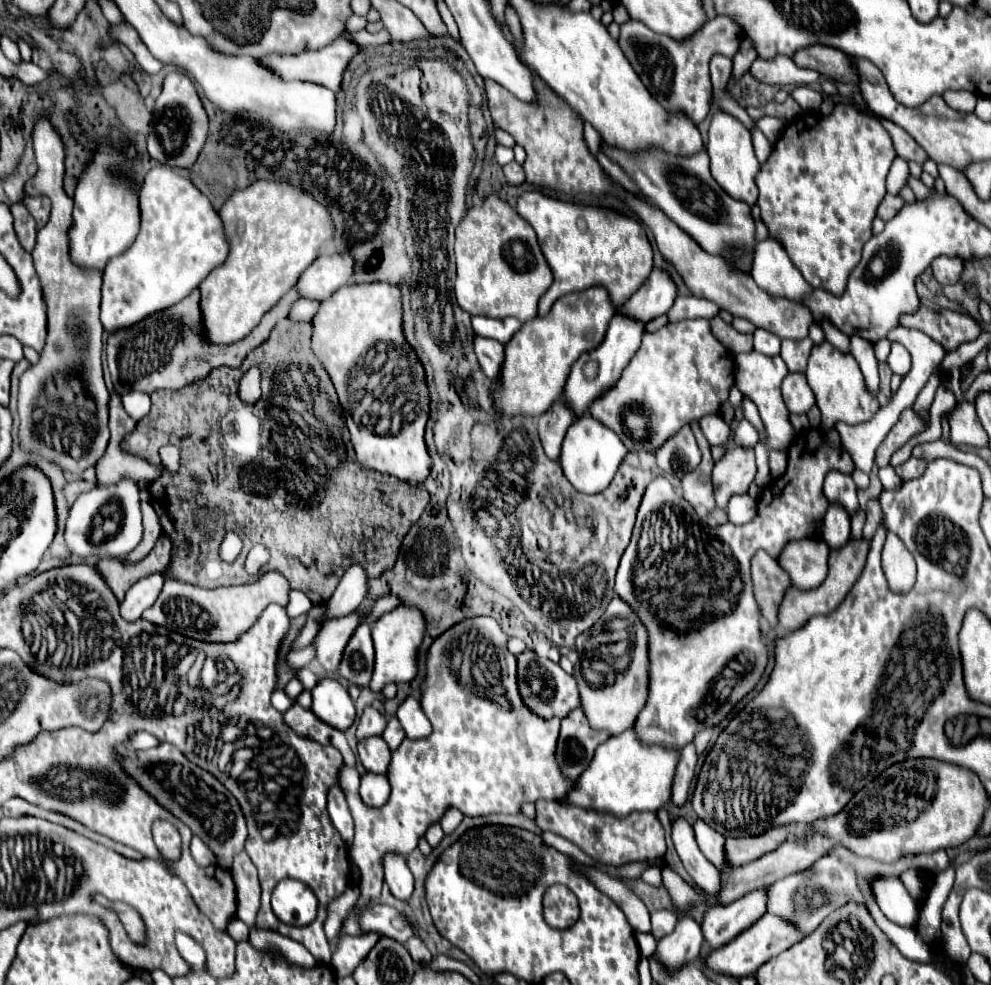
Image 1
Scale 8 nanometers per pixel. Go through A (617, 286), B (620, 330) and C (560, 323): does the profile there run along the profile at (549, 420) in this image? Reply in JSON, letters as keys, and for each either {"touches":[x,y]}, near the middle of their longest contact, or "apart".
{"A":"apart","B":{"touches":[570,407]},"C":{"touches":[548,408]}}

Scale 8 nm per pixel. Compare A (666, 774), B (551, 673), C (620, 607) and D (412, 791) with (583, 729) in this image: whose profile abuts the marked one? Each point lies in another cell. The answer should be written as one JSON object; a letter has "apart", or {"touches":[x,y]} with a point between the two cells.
{"A":{"touches":[593,757]},"B":{"touches":[570,712]},"C":{"touches":[591,725]},"D":{"touches":[556,756]}}

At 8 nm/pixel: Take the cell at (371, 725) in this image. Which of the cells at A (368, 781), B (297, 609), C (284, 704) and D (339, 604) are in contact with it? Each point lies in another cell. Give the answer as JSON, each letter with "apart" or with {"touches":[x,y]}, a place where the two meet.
{"A":"apart","B":"apart","C":"apart","D":"apart"}

